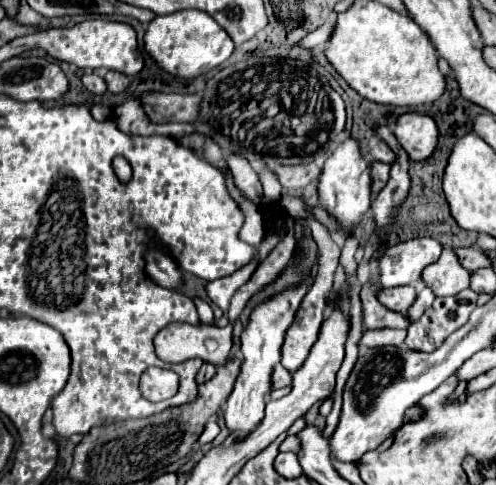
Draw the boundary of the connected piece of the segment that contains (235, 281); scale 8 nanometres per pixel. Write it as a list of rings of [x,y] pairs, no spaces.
[[[251,260],[249,264],[245,264],[243,268],[239,268],[235,274],[209,282],[209,284],[207,284],[207,294],[209,294],[209,298],[227,314],[231,296],[235,294],[235,290],[237,290],[239,286],[243,286],[243,284],[251,278],[251,274],[253,274],[255,268],[257,268],[257,260]]]

